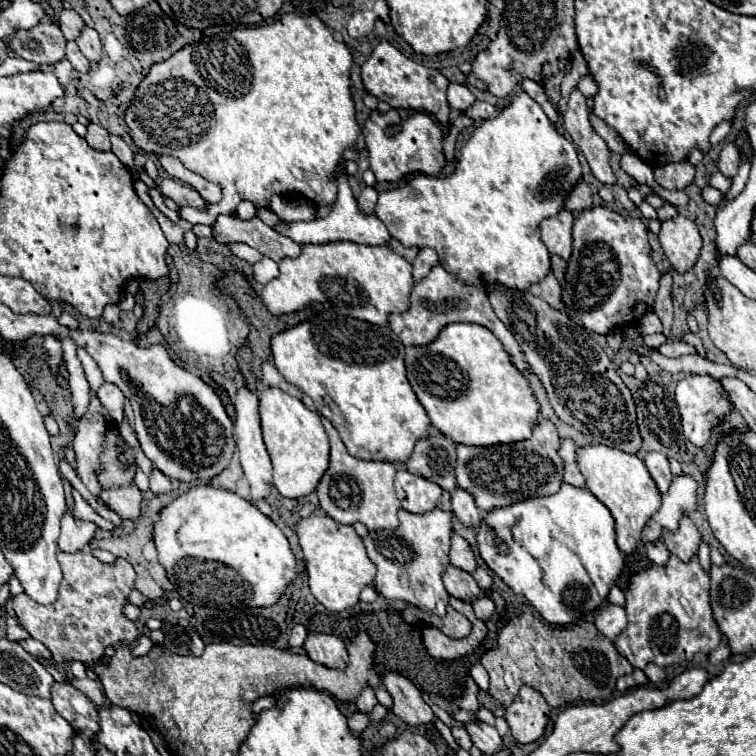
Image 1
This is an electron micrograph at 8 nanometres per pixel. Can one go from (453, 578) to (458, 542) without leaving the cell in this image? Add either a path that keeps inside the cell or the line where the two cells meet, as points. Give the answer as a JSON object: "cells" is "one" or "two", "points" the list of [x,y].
{"cells":"two","points":[[449,565],[456,566],[456,568],[461,568],[462,570],[471,573]]}

